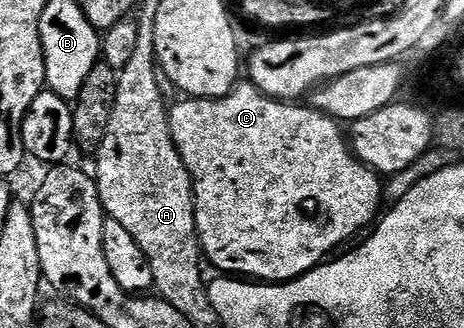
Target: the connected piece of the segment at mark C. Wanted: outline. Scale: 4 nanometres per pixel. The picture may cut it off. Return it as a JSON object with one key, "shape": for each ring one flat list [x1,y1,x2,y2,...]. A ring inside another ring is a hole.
{"shape":[[250,81,240,82,228,95,220,99,187,97,182,101,184,103,177,104,175,108,172,106,169,111,172,139,191,175,194,187,196,233,202,254,208,264,211,262,213,266,223,270,220,272,231,277,246,277,251,281,285,283,288,279,297,279,305,272,319,266,332,254,330,251,334,247,341,246,346,239,353,238,358,231,366,232,376,222,380,214,380,176,361,160,356,159,348,136,344,129,342,131,339,128,342,126,332,116,326,115,323,111,316,111,311,105,299,107,303,105,273,99,260,92]]}

